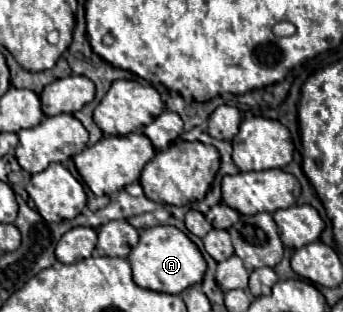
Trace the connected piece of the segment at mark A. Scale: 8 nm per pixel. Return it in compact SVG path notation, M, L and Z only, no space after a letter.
M157 225L143 229L139 233L139 243L131 249L127 261L131 263L133 269L133 281L139 287L173 295L179 295L187 287L201 283L207 271L207 263L199 247L183 231L171 225Z

